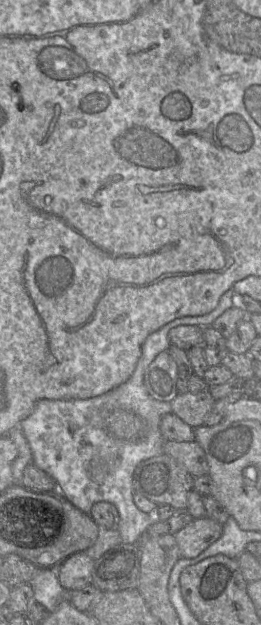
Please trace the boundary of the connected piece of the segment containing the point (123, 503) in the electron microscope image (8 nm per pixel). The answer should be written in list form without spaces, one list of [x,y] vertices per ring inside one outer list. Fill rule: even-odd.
[[[232,289],[225,292],[217,307],[201,316],[184,316],[174,319],[150,334],[142,346],[141,357],[132,376],[123,384],[96,397],[88,399],[41,399],[31,415],[19,427],[26,437],[32,463],[45,471],[55,481],[57,491],[70,503],[89,514],[93,504],[101,501],[115,505],[119,513],[118,531],[122,543],[138,544],[147,528],[155,521],[151,513],[141,511],[133,501],[133,473],[137,465],[163,453],[165,439],[160,432],[161,418],[172,412],[170,402],[153,399],[144,385],[144,374],[150,363],[171,345],[169,331],[179,325],[210,327],[227,309],[236,304]],[[115,409],[133,412],[144,419],[147,435],[140,441],[117,439],[103,428],[106,417]]]

